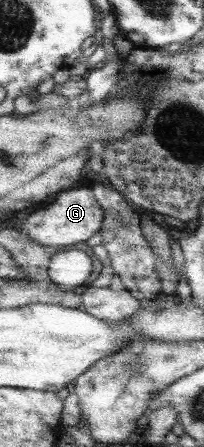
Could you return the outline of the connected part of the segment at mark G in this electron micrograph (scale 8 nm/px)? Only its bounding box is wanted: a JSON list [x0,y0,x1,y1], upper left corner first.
[18,187,105,248]

